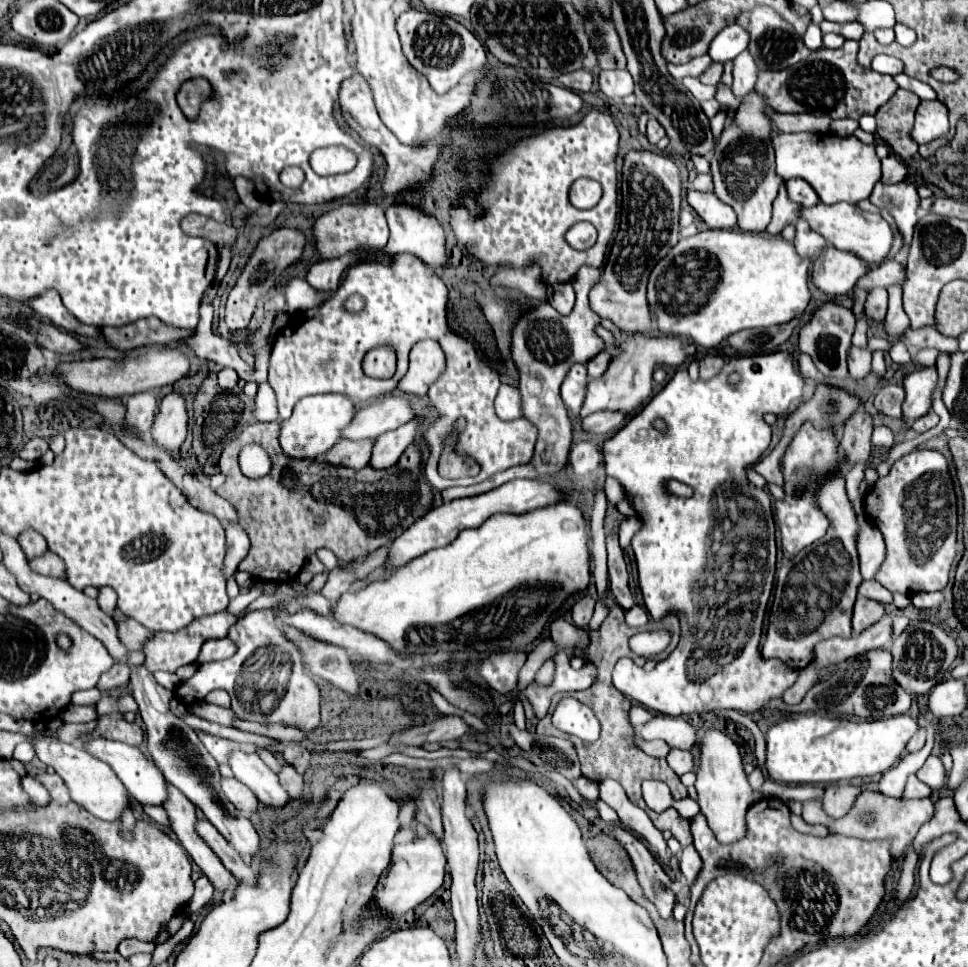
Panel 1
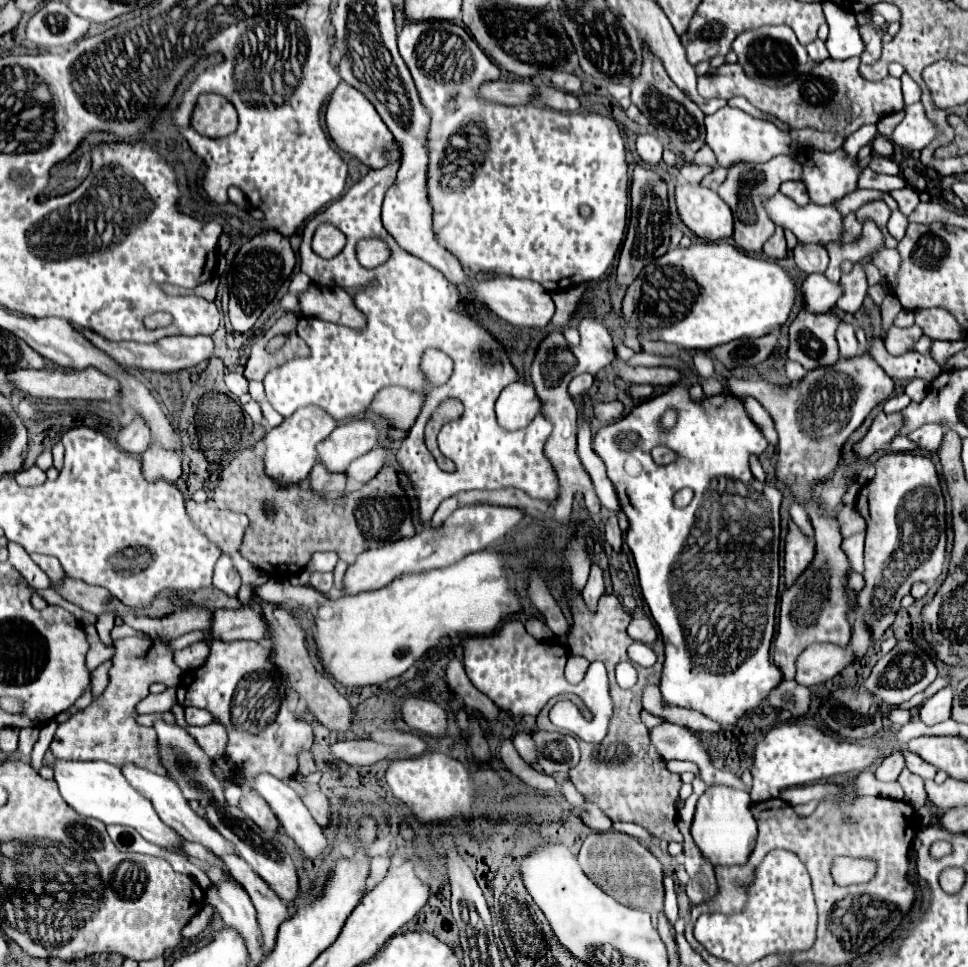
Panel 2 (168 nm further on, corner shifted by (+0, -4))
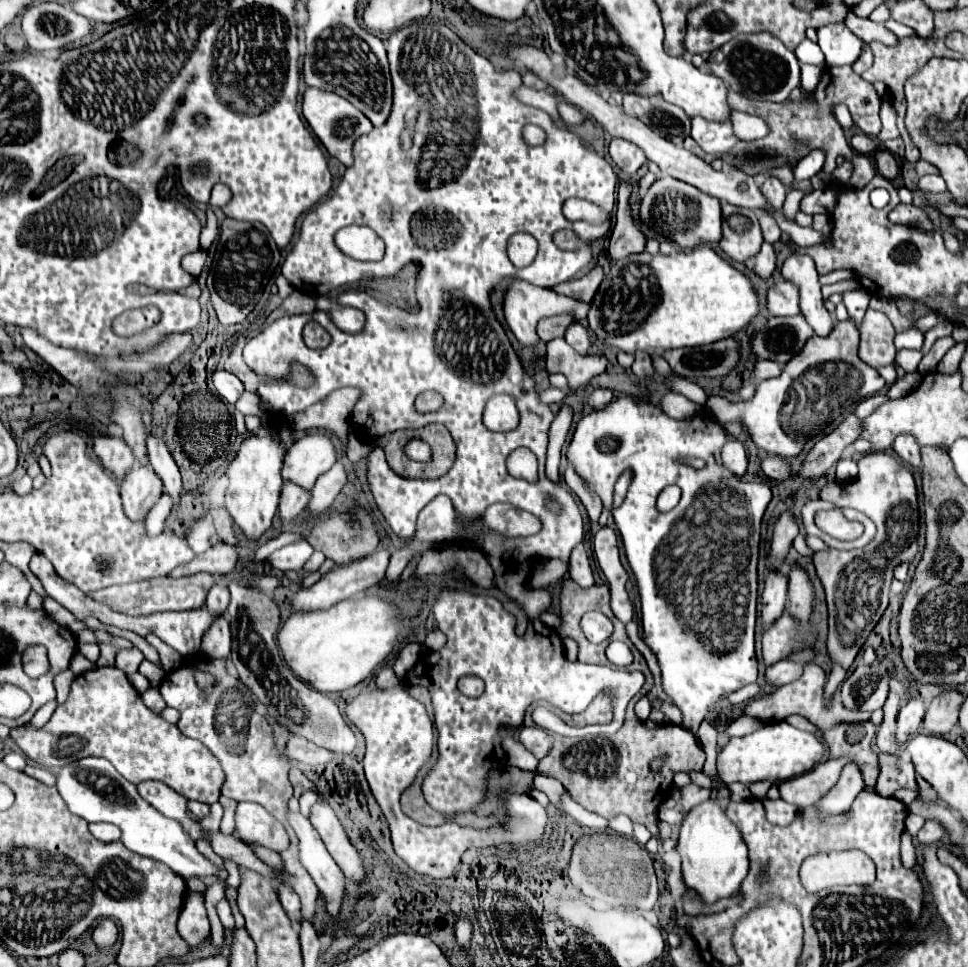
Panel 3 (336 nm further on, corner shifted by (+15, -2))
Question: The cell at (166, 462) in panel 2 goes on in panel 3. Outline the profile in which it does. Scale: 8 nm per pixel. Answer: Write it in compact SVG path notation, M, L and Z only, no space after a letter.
M137 464L131 474L125 476L121 484L121 498L125 514L133 520L143 518L143 514L161 498L163 484L149 464Z

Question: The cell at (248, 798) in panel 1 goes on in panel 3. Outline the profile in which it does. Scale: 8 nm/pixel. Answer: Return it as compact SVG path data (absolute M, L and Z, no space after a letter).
M241 802L235 814L235 826L243 840L257 842L271 850L285 850L289 844L287 832L267 810L255 802Z

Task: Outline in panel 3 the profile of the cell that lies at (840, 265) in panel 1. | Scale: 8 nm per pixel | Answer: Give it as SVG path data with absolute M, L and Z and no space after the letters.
M777 282L769 288L767 308L773 316L793 316L799 312L799 288L793 282Z

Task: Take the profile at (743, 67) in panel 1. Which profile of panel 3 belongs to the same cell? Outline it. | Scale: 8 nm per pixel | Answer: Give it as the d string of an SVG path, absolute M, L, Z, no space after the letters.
M733 110L731 120L733 120L735 134L741 140L757 140L757 138L765 138L765 134L769 134L769 126L759 116Z

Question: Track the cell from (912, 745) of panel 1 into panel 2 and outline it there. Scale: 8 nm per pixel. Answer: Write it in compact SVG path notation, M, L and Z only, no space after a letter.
M892 754L892 756L886 756L886 758L882 760L882 764L874 770L874 776L876 776L876 780L892 782L892 780L898 778L898 774L900 774L900 770L902 770L904 766L906 766L906 764L904 764L902 754Z

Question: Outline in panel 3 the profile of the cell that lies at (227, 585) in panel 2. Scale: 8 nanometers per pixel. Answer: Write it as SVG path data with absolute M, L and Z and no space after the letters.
M215 580L213 588L207 594L205 606L209 610L213 610L213 616L217 616L217 614L223 614L225 612L227 604L229 604L229 590L225 588L225 584L221 580Z

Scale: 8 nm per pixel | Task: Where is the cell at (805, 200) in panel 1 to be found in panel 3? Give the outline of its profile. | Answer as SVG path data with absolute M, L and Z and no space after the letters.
M769 176L769 178L761 184L761 192L769 198L769 202L773 202L773 206L783 208L783 202L785 202L785 196L787 196L787 188L783 186L781 180Z

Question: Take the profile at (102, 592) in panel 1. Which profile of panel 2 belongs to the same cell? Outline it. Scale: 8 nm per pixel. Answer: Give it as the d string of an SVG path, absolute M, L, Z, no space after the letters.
M100 614L98 616L98 622L96 622L96 630L98 630L98 636L100 640L106 644L106 646L112 646L112 638L110 638L110 630L114 626L114 616L110 614Z

